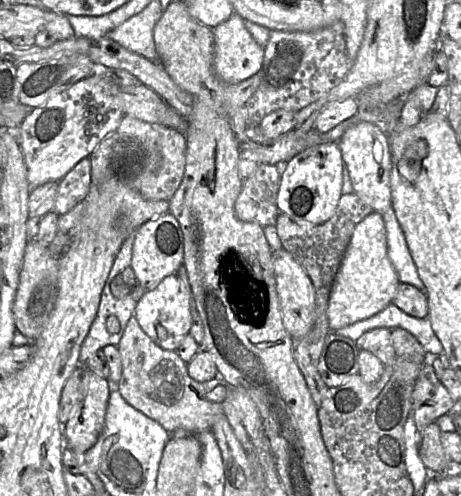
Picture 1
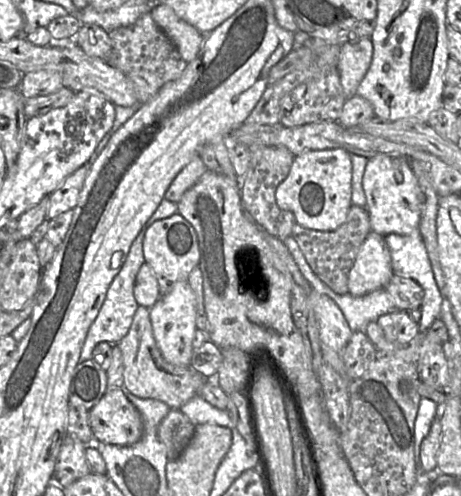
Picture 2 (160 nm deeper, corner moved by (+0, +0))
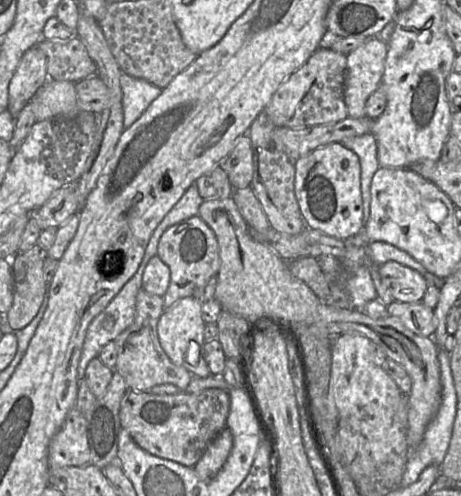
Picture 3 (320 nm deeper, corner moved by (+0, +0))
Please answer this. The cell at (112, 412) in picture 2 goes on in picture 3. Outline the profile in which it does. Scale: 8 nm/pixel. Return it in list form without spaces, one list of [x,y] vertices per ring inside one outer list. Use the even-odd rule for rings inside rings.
[[[219,388],[189,394],[181,391],[172,395],[155,395],[150,392],[128,391],[120,404],[121,427],[126,429],[135,443],[157,457],[193,467],[216,435],[227,428],[226,420],[230,410],[229,394]]]

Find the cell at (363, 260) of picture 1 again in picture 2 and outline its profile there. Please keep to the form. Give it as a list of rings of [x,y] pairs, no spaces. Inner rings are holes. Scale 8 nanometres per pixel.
[[[370,231],[348,273],[348,293],[362,296],[385,286],[393,276],[385,236]]]

